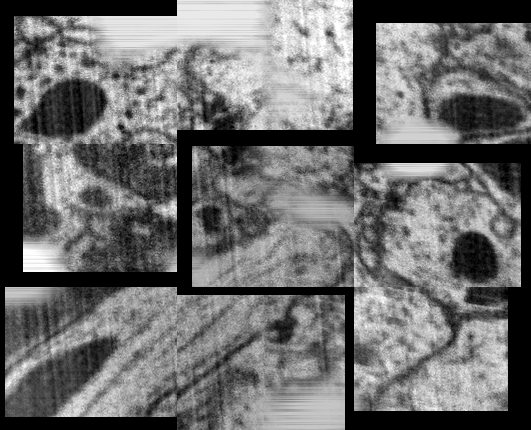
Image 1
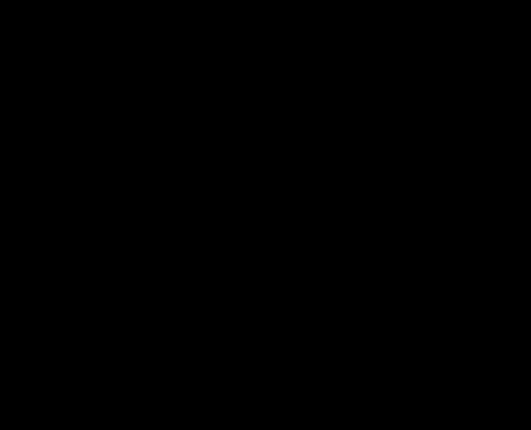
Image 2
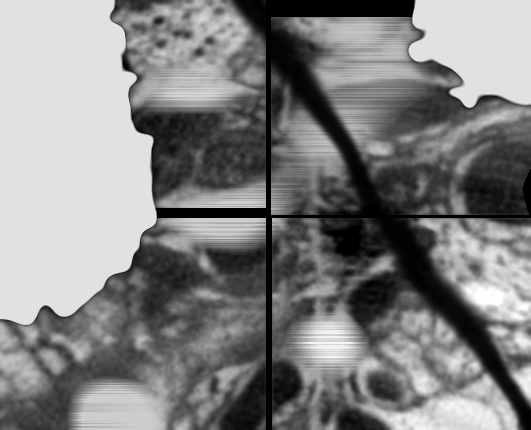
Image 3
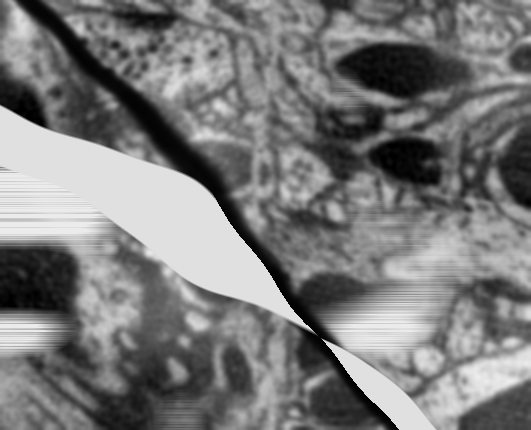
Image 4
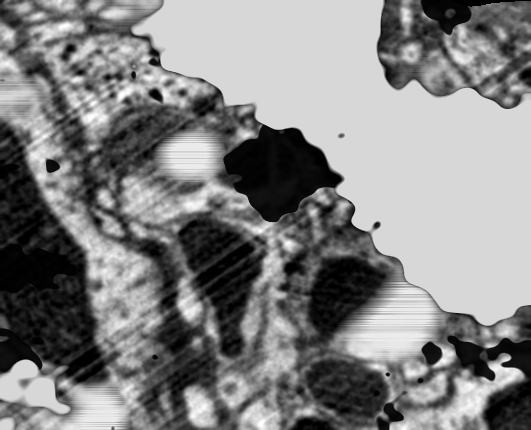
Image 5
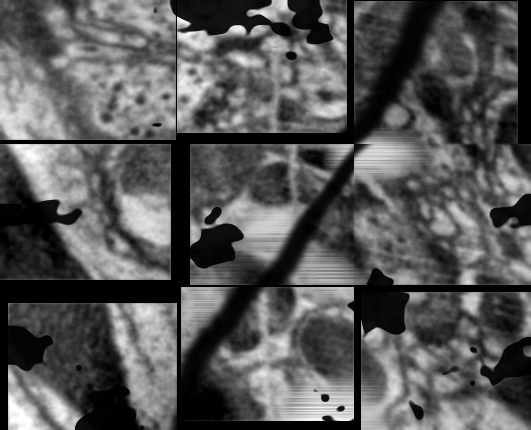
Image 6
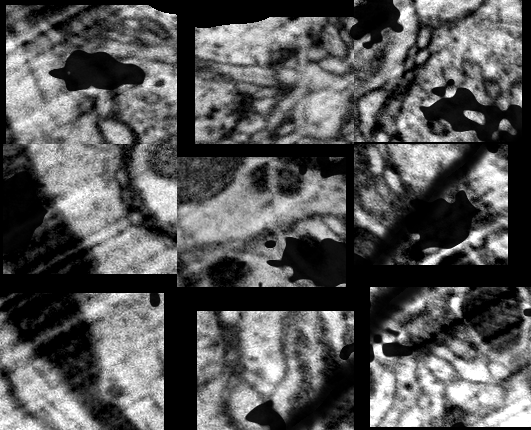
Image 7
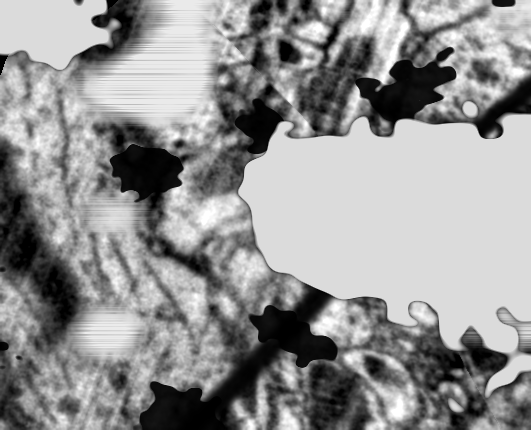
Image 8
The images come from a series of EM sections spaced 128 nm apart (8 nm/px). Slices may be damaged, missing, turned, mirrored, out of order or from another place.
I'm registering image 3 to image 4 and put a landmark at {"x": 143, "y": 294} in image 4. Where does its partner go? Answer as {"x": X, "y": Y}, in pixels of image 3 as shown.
{"x": 170, "y": 287}

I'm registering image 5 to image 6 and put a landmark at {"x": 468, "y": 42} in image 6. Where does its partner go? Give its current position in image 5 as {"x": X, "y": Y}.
{"x": 503, "y": 75}

